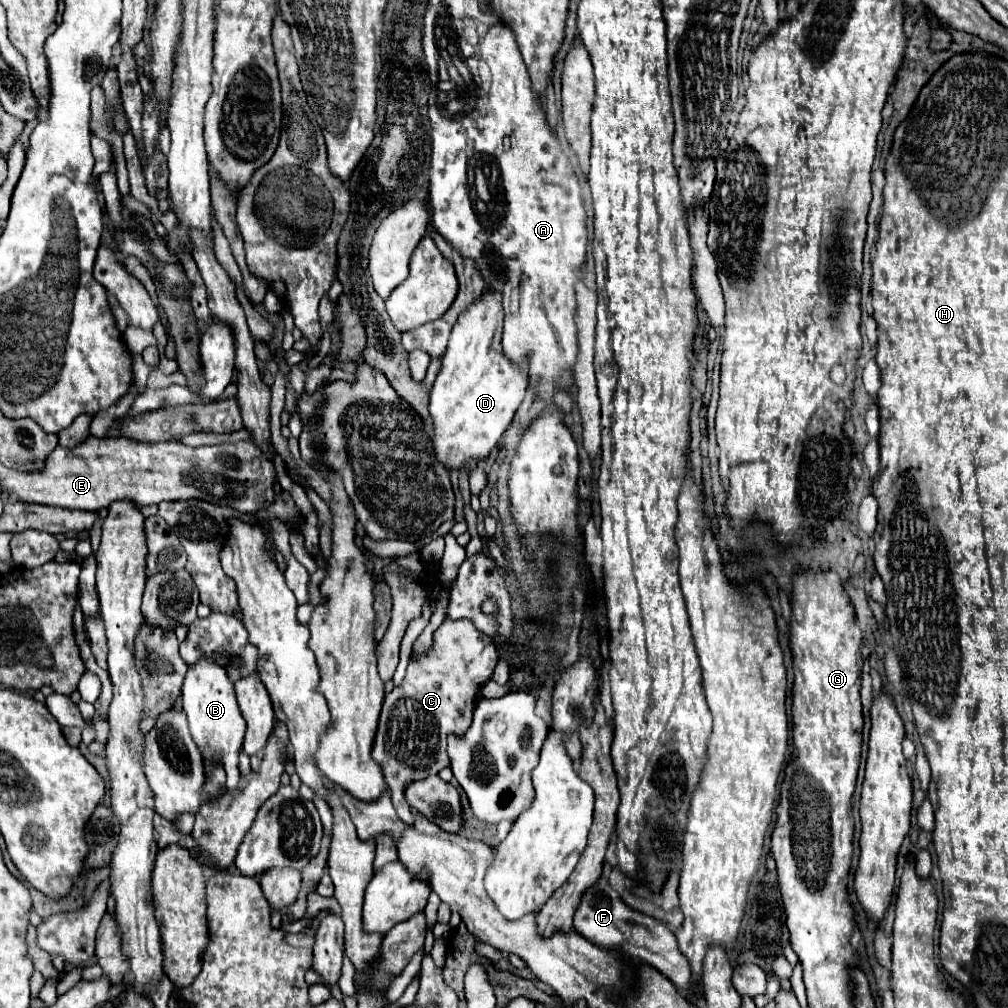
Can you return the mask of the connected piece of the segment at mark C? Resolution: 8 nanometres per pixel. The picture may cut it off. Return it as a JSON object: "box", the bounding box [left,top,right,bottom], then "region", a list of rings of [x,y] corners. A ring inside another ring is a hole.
{"box":[372,619,498,819],"region":[[[446,619],[434,633],[432,649],[416,663],[410,663],[402,685],[386,695],[372,745],[372,759],[382,767],[400,819],[412,819],[412,809],[404,799],[404,787],[410,781],[436,775],[450,765],[446,753],[448,735],[466,733],[472,723],[474,699],[480,685],[492,677],[496,663],[498,651],[488,635],[478,633],[468,619]]]}

